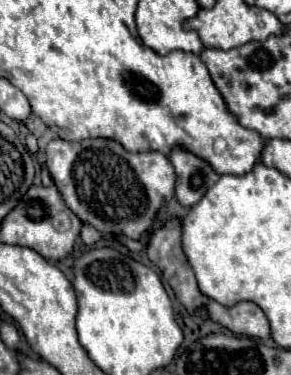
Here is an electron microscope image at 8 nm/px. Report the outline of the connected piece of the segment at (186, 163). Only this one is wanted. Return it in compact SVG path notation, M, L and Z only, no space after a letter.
M174 150L170 162L176 170L176 198L182 206L194 206L206 190L218 182L212 166L186 150Z

